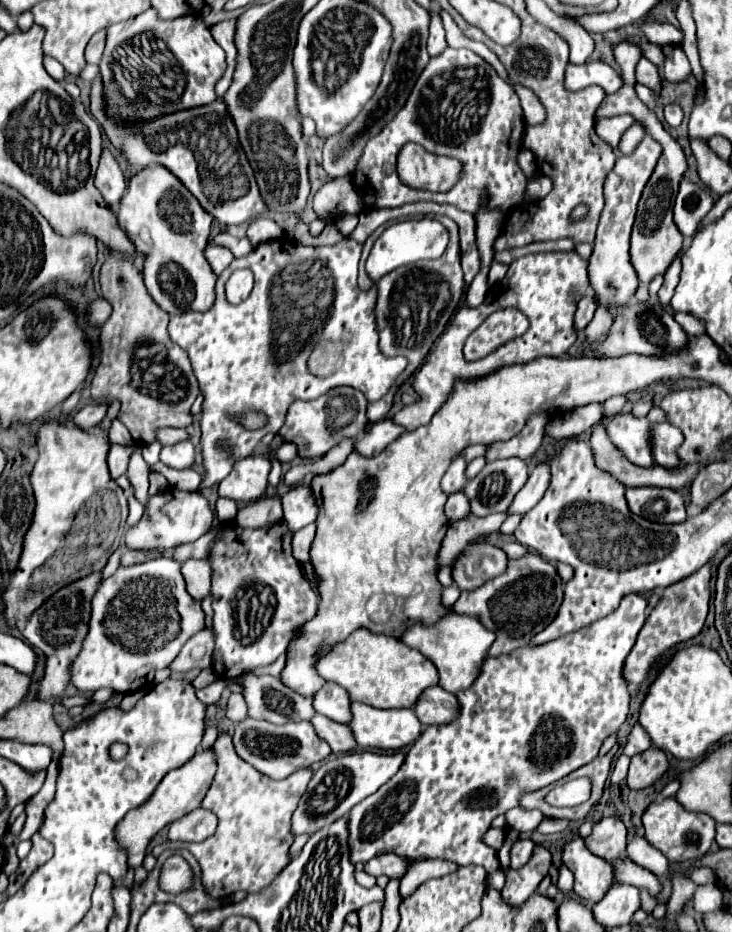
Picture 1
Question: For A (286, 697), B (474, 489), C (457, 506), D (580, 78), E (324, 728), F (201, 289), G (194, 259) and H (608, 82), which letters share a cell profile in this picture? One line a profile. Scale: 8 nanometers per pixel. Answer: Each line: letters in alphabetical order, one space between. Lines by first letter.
A
B
C
D H
E
F G

